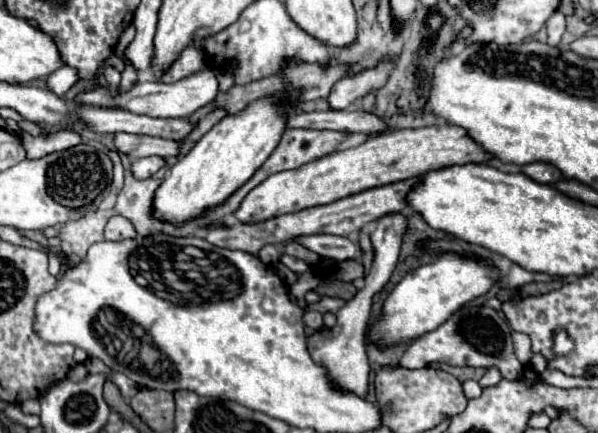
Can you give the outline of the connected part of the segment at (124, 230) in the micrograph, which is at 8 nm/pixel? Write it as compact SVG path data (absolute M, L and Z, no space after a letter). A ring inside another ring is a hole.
M115 219L109 223L109 231L105 233L107 241L123 241L123 239L133 239L133 227L125 219ZM113 227L113 231L111 231Z

